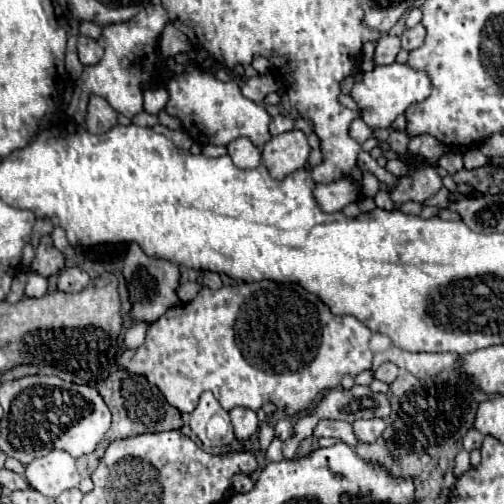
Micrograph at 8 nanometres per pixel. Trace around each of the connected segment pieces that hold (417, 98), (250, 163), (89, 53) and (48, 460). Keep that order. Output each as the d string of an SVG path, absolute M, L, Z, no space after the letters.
M393 62L389 66L375 66L371 72L365 72L361 80L353 84L351 96L355 102L361 106L361 118L367 122L369 128L379 130L379 128L389 128L393 120L403 114L411 104L425 100L431 94L431 78L423 70L415 70L409 64L399 64Z
M239 138L233 140L231 144L227 144L229 156L233 158L235 166L249 170L249 168L257 168L261 164L261 150L249 140L249 138Z
M79 36L77 40L77 52L79 52L79 60L87 66L87 64L97 64L103 58L103 48L99 46L97 40L89 38L89 36Z
M51 450L47 456L33 460L25 470L31 488L47 498L57 498L63 490L79 486L79 472L71 454L63 450Z

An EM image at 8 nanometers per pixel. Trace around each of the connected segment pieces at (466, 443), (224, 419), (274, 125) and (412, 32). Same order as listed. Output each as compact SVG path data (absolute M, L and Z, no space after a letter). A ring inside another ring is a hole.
M471 428L465 436L463 436L463 448L467 450L467 452L471 452L473 448L481 448L481 442L483 442L483 434L479 432L479 430L475 430L475 428Z
M211 392L201 394L197 408L191 412L189 426L205 448L225 448L235 440L229 412Z
M283 114L273 116L273 118L271 118L271 124L269 124L269 132L271 132L271 136L279 136L279 134L289 132L289 130L293 130L293 128L295 128L293 120L291 120L289 116L283 116Z
M417 24L415 28L409 28L409 30L405 30L403 32L403 36L401 36L401 42L403 42L403 48L405 50L415 50L415 48L419 48L421 44L423 44L423 40L425 40L425 26L423 24Z

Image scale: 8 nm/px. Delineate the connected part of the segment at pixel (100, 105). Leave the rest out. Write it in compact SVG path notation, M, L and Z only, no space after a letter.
M91 94L87 104L85 124L89 132L95 132L95 134L107 132L117 124L117 112L107 104L107 100L103 100L97 94Z

